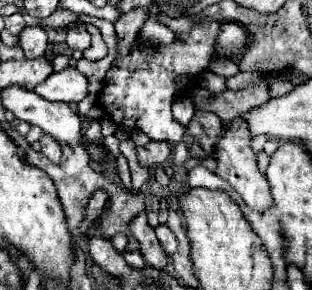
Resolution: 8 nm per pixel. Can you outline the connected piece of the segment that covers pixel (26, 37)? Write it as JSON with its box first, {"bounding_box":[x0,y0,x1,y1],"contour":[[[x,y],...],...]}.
{"bounding_box":[18,27,48,59],"contour":[[[24,27],[24,31],[18,35],[18,41],[28,59],[44,55],[48,47],[48,37],[42,27]]]}

